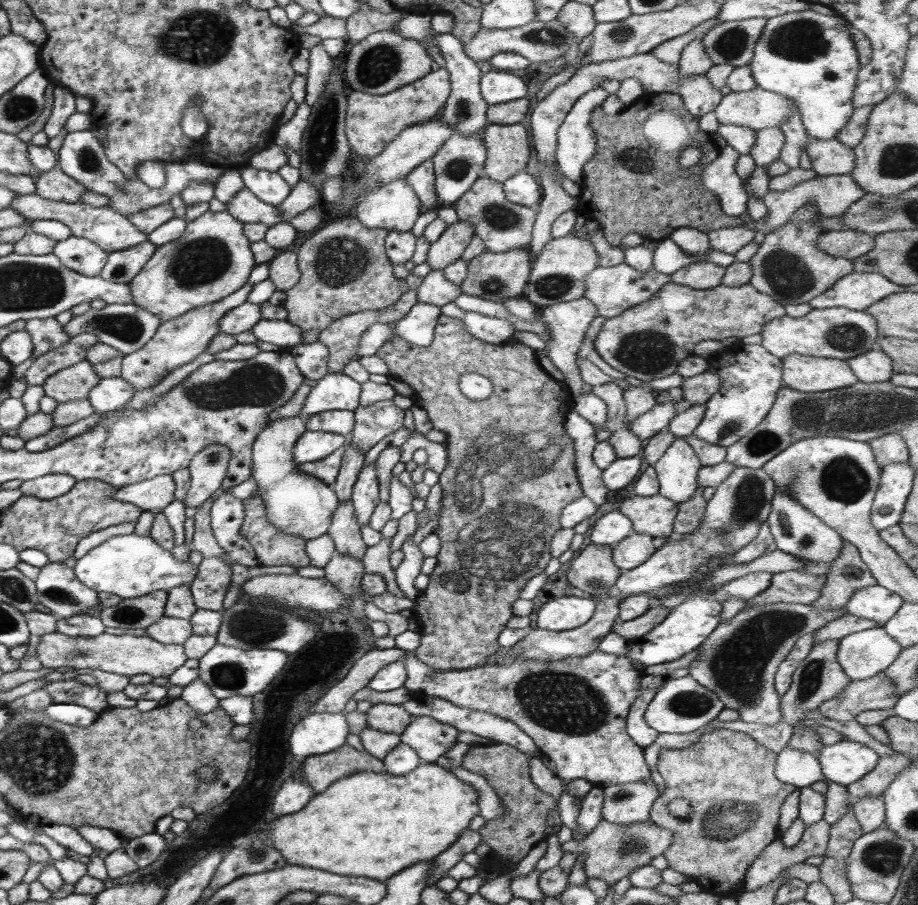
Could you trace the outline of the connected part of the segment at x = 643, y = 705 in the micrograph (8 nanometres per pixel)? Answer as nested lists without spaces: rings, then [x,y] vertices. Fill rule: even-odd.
[[[644,688],[632,703],[626,719],[628,735],[642,749],[646,749],[651,744],[654,744],[654,740],[659,735],[657,730],[648,726],[648,723],[644,720],[647,706],[654,698],[657,690],[658,688]]]

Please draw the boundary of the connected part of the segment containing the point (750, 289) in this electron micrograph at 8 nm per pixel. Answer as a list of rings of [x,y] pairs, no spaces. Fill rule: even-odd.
[[[667,282],[647,301],[623,310],[612,318],[607,318],[596,335],[594,348],[600,358],[623,372],[626,376],[634,376],[638,380],[649,381],[677,372],[677,366],[684,358],[693,354],[693,348],[705,340],[722,340],[729,336],[742,339],[751,334],[760,334],[763,326],[771,320],[786,315],[785,307],[761,294],[750,283],[742,286],[724,286],[720,284],[708,290],[696,290],[689,286]]]

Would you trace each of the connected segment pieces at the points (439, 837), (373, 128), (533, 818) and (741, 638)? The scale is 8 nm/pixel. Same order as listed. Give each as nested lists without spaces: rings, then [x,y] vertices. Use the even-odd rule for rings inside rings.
[[[421,762],[411,773],[400,776],[384,770],[382,773],[362,771],[339,778],[328,786],[328,790],[316,794],[304,810],[294,814],[294,818],[292,814],[276,818],[268,830],[268,838],[288,864],[312,866],[332,874],[354,874],[385,882],[414,862],[436,858],[452,842],[456,842],[459,832],[469,828],[469,822],[478,814],[477,792],[473,786],[456,778],[448,768]]]
[[[440,68],[426,76],[388,94],[366,94],[364,91],[349,91],[345,118],[345,134],[353,154],[360,158],[374,158],[384,151],[402,130],[416,124],[430,122],[438,116],[450,93],[449,72]]]
[[[497,743],[496,745],[474,745],[468,750],[468,756],[464,757],[461,766],[474,774],[483,776],[488,784],[496,791],[496,794],[502,799],[503,815],[485,823],[479,828],[480,836],[490,847],[492,856],[488,856],[483,861],[484,865],[492,865],[498,869],[503,869],[504,862],[519,862],[532,850],[532,847],[545,838],[545,826],[549,812],[553,811],[557,800],[547,792],[540,790],[533,782],[529,773],[529,762],[534,755],[528,755],[514,747]]]
[[[752,604],[742,610],[731,620],[718,624],[718,627],[708,636],[708,639],[698,648],[697,657],[688,667],[688,676],[704,688],[712,690],[723,702],[726,708],[738,710],[740,719],[744,722],[758,722],[772,726],[783,721],[780,710],[781,696],[775,689],[775,674],[778,666],[785,660],[786,655],[794,647],[798,638],[824,627],[827,622],[841,618],[846,612],[840,610],[816,610],[810,605],[788,604]]]

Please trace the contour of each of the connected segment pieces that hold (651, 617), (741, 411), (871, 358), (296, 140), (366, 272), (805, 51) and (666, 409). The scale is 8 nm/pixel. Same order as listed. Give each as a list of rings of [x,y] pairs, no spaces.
[[[653,605],[645,614],[633,620],[622,621],[616,624],[611,632],[614,632],[628,641],[648,635],[658,624],[661,624],[669,616],[670,609]]]
[[[737,342],[706,358],[708,370],[722,379],[720,388],[705,403],[704,418],[692,435],[718,446],[732,446],[754,430],[772,409],[777,390],[783,386],[783,362],[762,345]]]
[[[879,348],[847,361],[858,380],[865,383],[889,381],[893,373],[892,359]]]
[[[306,101],[297,105],[296,112],[286,122],[275,128],[273,144],[280,147],[288,147],[300,153],[300,141],[302,141],[302,134],[306,129],[308,118],[311,113],[311,106],[306,104]]]
[[[348,215],[323,223],[299,246],[297,266],[302,276],[287,290],[282,305],[288,311],[287,321],[301,330],[304,343],[318,341],[320,331],[341,316],[387,308],[409,291],[404,278],[394,277],[386,255],[388,233],[384,228],[368,228]]]
[[[812,9],[787,12],[767,19],[766,26],[761,30],[762,34],[753,48],[754,56],[749,67],[757,86],[791,98],[801,114],[807,135],[814,139],[822,141],[836,139],[838,133],[850,121],[855,109],[853,94],[861,64],[858,60],[855,42],[847,26],[848,22],[845,22],[837,13],[820,14]]]
[[[679,402],[656,404],[647,413],[641,414],[629,424],[630,432],[643,440],[666,430],[669,422],[676,416],[676,406]]]

